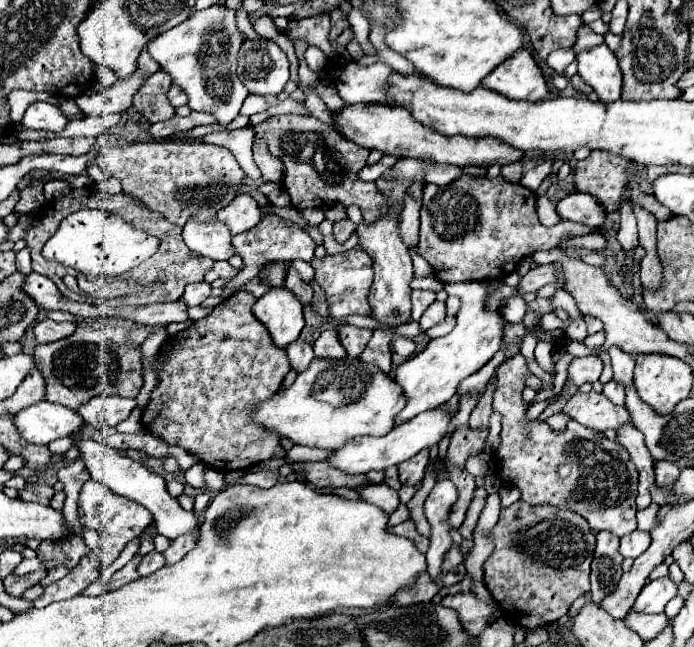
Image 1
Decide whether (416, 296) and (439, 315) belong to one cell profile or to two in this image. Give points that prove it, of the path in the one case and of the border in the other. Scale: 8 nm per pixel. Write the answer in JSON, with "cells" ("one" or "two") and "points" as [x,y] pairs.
{"cells":"two","points":[[419,322],[421,320],[421,317],[423,316],[423,313],[427,310],[427,307],[429,307],[429,305],[432,305],[436,300]]}

